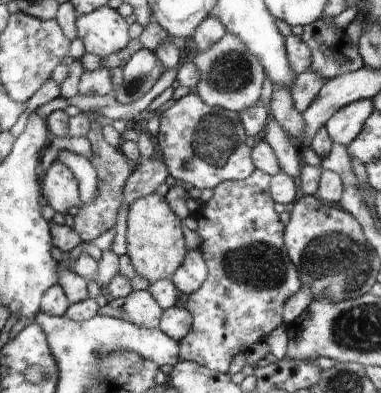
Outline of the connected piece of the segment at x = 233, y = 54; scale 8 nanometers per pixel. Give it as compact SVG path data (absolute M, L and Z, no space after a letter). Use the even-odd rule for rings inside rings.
M228 32L206 52L197 52L193 63L200 72L198 95L210 106L219 106L240 113L250 109L260 99L265 77L264 68L258 62L258 58L252 52L248 52L248 48L236 34Z

